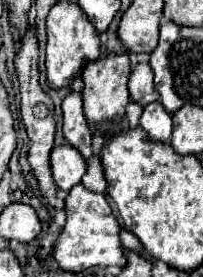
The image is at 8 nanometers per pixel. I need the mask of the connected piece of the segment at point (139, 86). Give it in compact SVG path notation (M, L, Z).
M139 63L135 71L129 77L129 95L131 101L145 107L153 101L157 101L157 91L153 89L153 71L149 63Z

